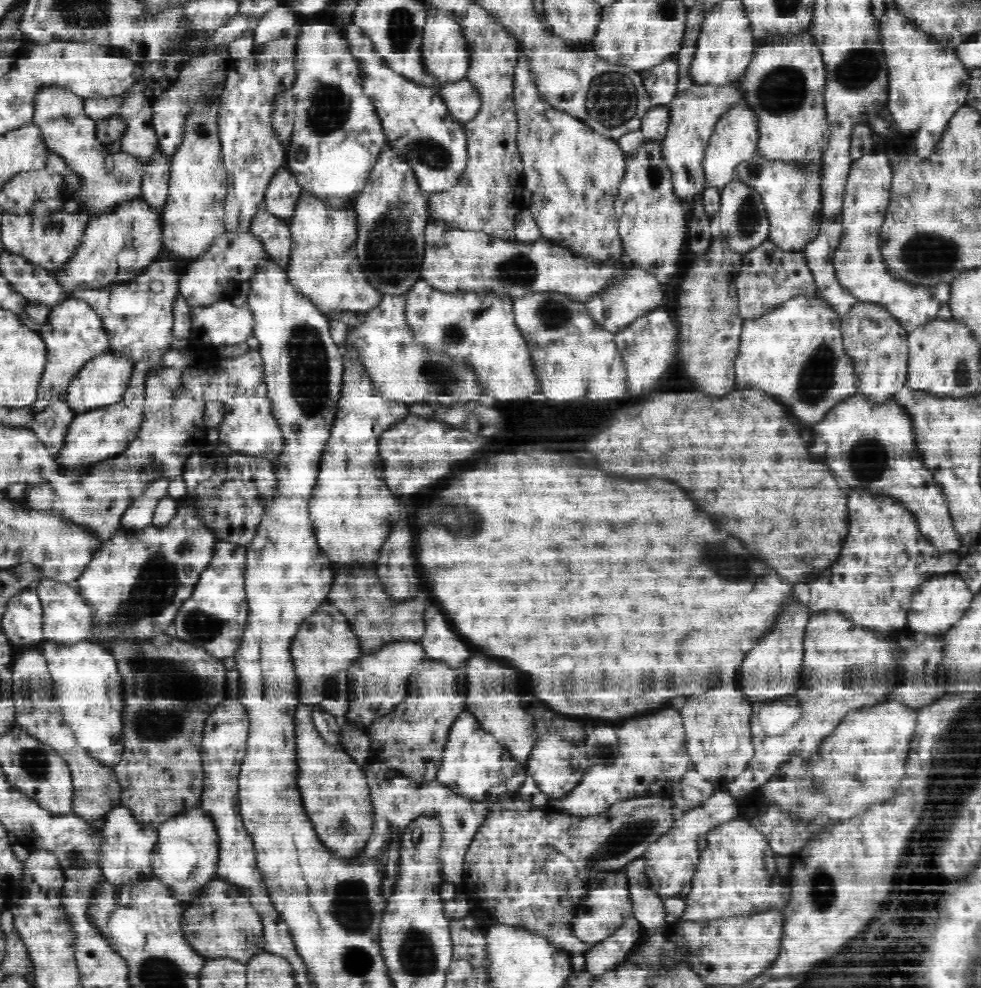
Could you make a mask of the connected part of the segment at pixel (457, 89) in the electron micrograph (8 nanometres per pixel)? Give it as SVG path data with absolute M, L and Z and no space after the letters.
M466 78L455 83L446 83L440 88L439 95L448 109L450 119L466 122L480 108L478 95Z

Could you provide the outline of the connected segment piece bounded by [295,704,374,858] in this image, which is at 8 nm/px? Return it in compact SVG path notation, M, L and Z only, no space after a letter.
M302 705L296 709L296 738L298 738L298 788L304 800L304 808L314 824L316 834L320 836L322 844L326 846L329 852L340 856L340 858L348 858L358 854L360 850L365 850L366 842L372 834L374 828L374 810L372 810L372 802L370 802L370 790L366 784L366 776L362 772L362 768L340 748L338 745L330 745L322 740L317 732L312 719L311 705Z

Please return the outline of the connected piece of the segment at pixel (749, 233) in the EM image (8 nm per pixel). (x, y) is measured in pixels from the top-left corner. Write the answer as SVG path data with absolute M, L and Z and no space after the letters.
M738 178L726 182L720 188L720 224L724 232L724 240L736 252L748 252L750 248L763 244L769 238L769 222L762 199L758 192Z

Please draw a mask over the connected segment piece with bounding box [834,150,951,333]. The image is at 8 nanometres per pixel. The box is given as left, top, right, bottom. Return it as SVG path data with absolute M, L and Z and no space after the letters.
M868 152L853 161L847 178L842 213L843 233L834 255L835 275L857 301L884 307L907 332L938 320L938 310L950 303L951 284L940 283L933 287L913 287L890 276L878 252L878 240L886 209L890 202L893 179L892 167L885 153Z

